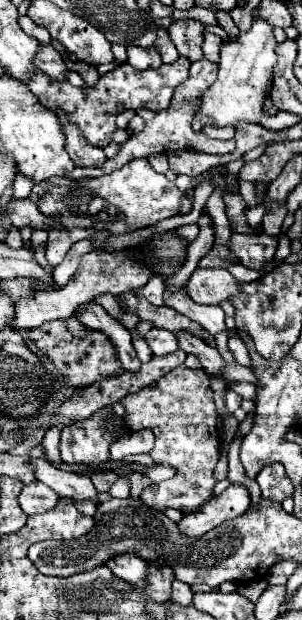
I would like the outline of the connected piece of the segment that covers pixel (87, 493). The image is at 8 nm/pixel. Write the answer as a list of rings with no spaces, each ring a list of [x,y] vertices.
[[[30,457],[30,465],[34,467],[36,479],[42,481],[44,485],[48,485],[50,489],[54,489],[60,497],[68,497],[72,501],[82,501],[82,499],[98,501],[96,489],[92,485],[90,477],[56,469],[42,457],[38,457],[38,459]]]

